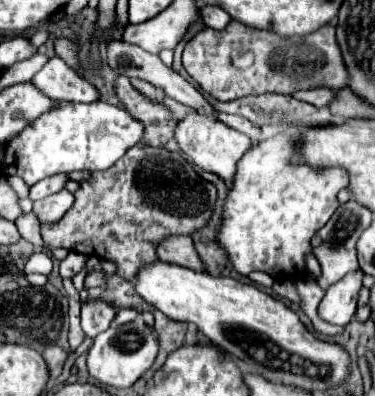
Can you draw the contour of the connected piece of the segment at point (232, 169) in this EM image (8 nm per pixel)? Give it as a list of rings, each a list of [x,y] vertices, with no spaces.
[[[192,112],[184,120],[180,120],[180,124],[176,128],[176,140],[182,148],[182,152],[188,154],[200,168],[218,174],[224,182],[234,180],[238,160],[252,148],[252,142],[246,134],[242,134],[234,128],[228,128],[226,124],[222,124],[220,120],[216,120],[212,116],[202,116],[198,112]]]

